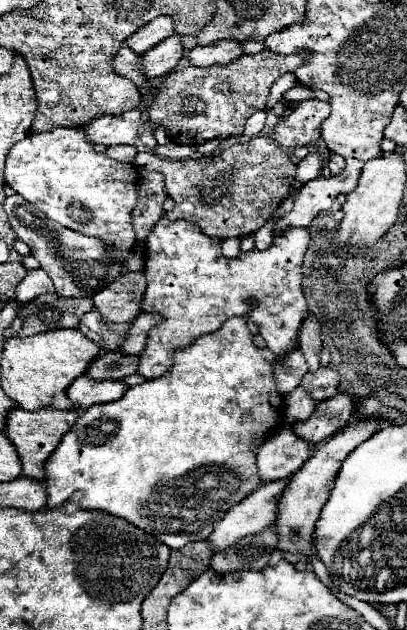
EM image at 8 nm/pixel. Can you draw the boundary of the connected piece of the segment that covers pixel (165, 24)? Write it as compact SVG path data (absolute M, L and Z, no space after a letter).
M157 16L155 20L151 20L149 24L141 26L135 34L131 34L125 44L135 52L135 54L143 54L149 48L153 48L155 44L159 44L161 40L173 36L173 18L171 16Z

